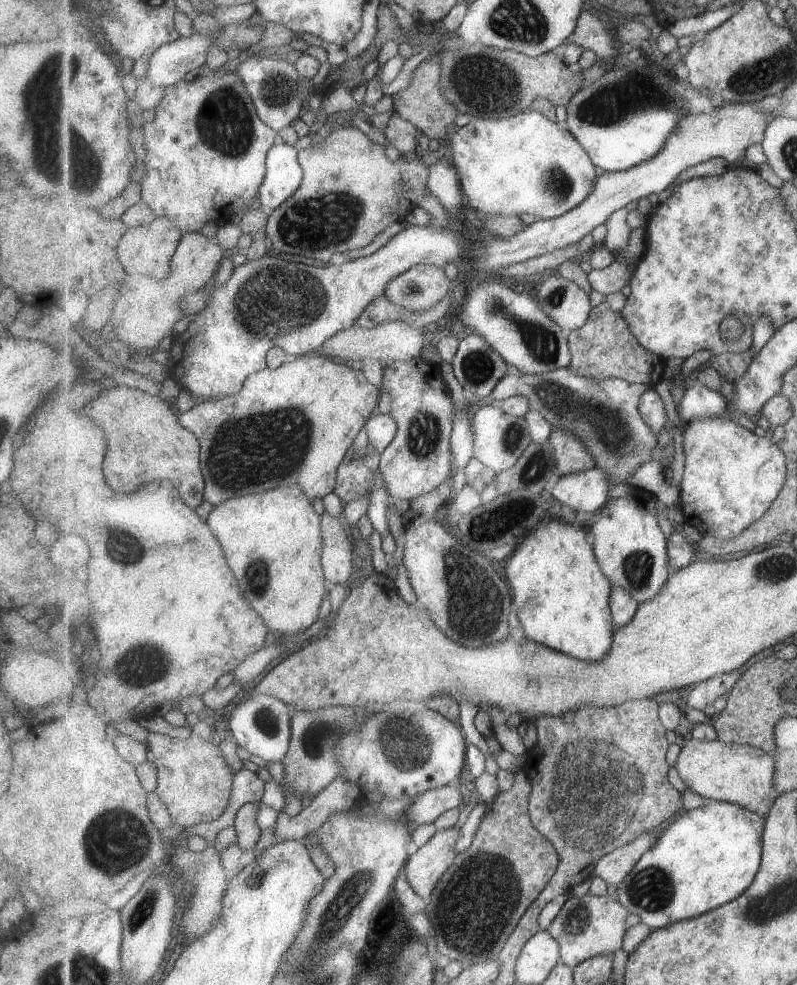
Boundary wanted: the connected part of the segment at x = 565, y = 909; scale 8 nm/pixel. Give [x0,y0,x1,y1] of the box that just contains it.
[548,894,629,969]

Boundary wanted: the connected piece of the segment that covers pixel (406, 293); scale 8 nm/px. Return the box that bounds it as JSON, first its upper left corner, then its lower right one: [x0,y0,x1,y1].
[387,264,451,313]

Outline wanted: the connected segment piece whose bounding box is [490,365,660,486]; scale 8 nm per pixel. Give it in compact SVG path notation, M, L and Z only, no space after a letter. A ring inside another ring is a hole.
M509 366L509 372L497 383L490 401L503 402L517 395L527 397L533 409L543 413L555 429L572 430L596 458L597 465L605 470L611 486L626 482L626 478L643 463L654 458L654 450L660 443L660 435L647 424L640 411L640 400L653 386L652 383L630 383L623 379L608 379L605 382L595 381L591 377L577 374L570 366L543 374L525 374L516 366Z

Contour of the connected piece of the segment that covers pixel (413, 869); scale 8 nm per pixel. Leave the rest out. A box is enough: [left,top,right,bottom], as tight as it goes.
[407,827,461,900]

